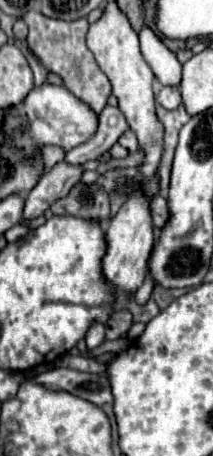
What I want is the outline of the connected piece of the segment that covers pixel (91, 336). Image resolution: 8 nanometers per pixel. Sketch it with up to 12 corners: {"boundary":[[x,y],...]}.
{"boundary":[[92,325],[85,342],[92,350],[104,343],[104,325]]}

